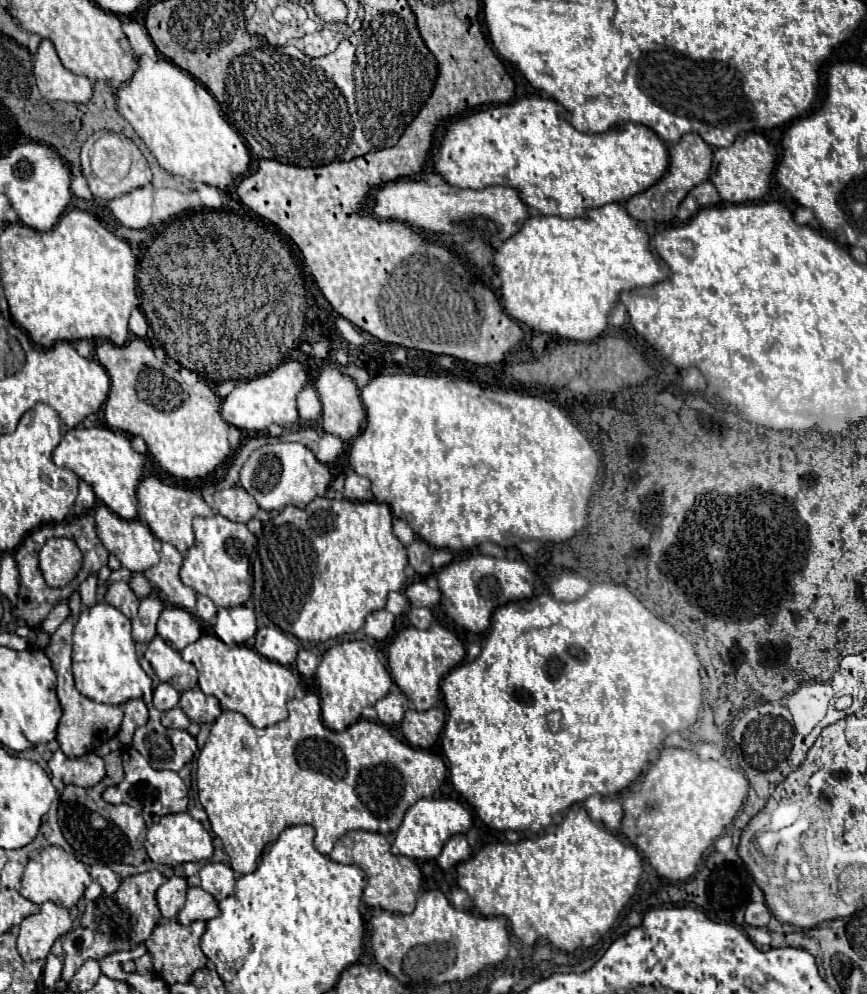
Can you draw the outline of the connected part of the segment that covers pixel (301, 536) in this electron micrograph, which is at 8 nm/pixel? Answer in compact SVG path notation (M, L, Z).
M317 497L305 509L287 505L263 527L265 551L259 551L265 571L265 599L261 603L267 617L285 633L301 641L327 641L343 633L359 631L365 617L385 607L387 593L405 587L405 545L391 531L391 509L377 501L347 501Z

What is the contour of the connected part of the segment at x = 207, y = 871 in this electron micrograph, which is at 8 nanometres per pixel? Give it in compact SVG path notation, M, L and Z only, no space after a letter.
M205 863L199 871L201 889L211 893L217 901L233 895L235 871L225 863Z

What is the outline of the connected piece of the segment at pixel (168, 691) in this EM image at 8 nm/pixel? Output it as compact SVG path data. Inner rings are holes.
M159 683L159 687L153 693L153 705L159 711L167 711L173 709L177 703L179 703L179 691L167 683Z

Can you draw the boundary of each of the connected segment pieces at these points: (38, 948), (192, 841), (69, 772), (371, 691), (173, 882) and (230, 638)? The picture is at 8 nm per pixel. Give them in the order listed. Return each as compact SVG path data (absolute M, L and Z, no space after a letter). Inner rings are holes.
M51 901L43 903L39 913L25 917L17 937L17 951L23 961L45 959L53 941L71 931L71 923L69 911Z
M189 813L165 815L165 817L161 817L159 823L151 825L147 831L145 849L147 849L147 855L151 857L153 863L163 863L163 865L171 865L171 867L177 867L187 861L203 861L213 855L211 835Z
M55 751L49 759L49 769L53 777L63 779L63 783L73 783L79 787L93 787L105 777L103 759L95 753L83 757L67 757L63 751Z
M341 641L329 647L315 673L321 697L321 715L323 723L333 731L343 731L357 719L361 719L361 709L375 705L381 697L389 693L391 675L387 667L377 659L375 649L367 641Z
M179 875L165 879L165 883L157 889L157 905L165 919L177 917L179 909L185 903L185 893L187 893L187 881L185 877L179 877Z
M245 605L231 607L231 609L219 609L213 621L213 631L227 645L245 643L257 631L255 613L247 609Z

